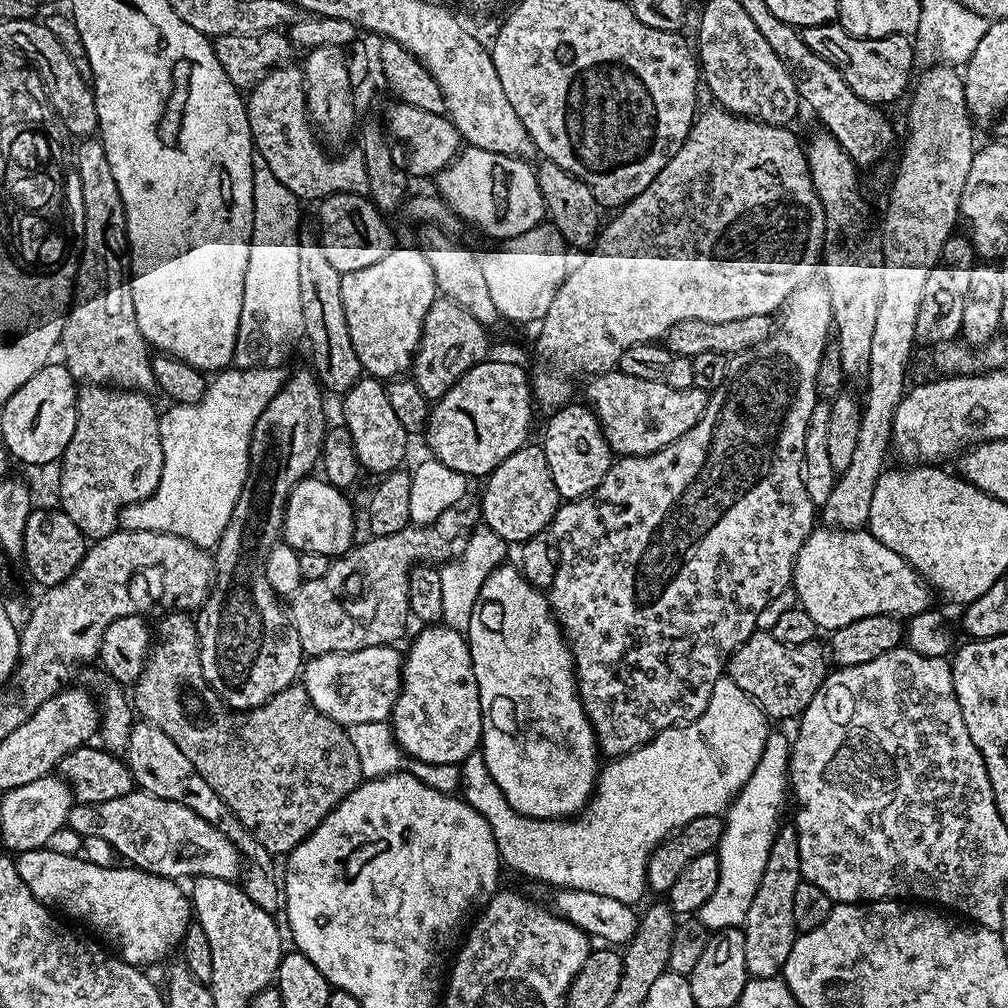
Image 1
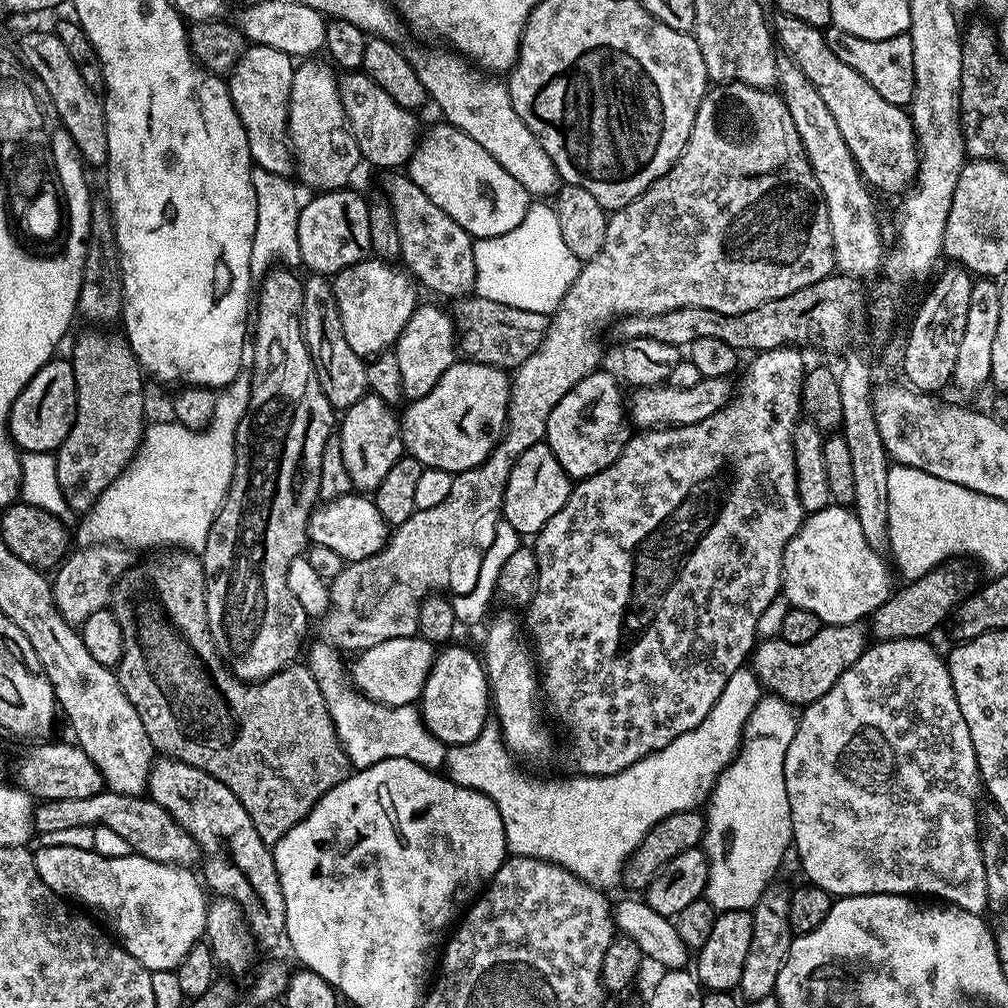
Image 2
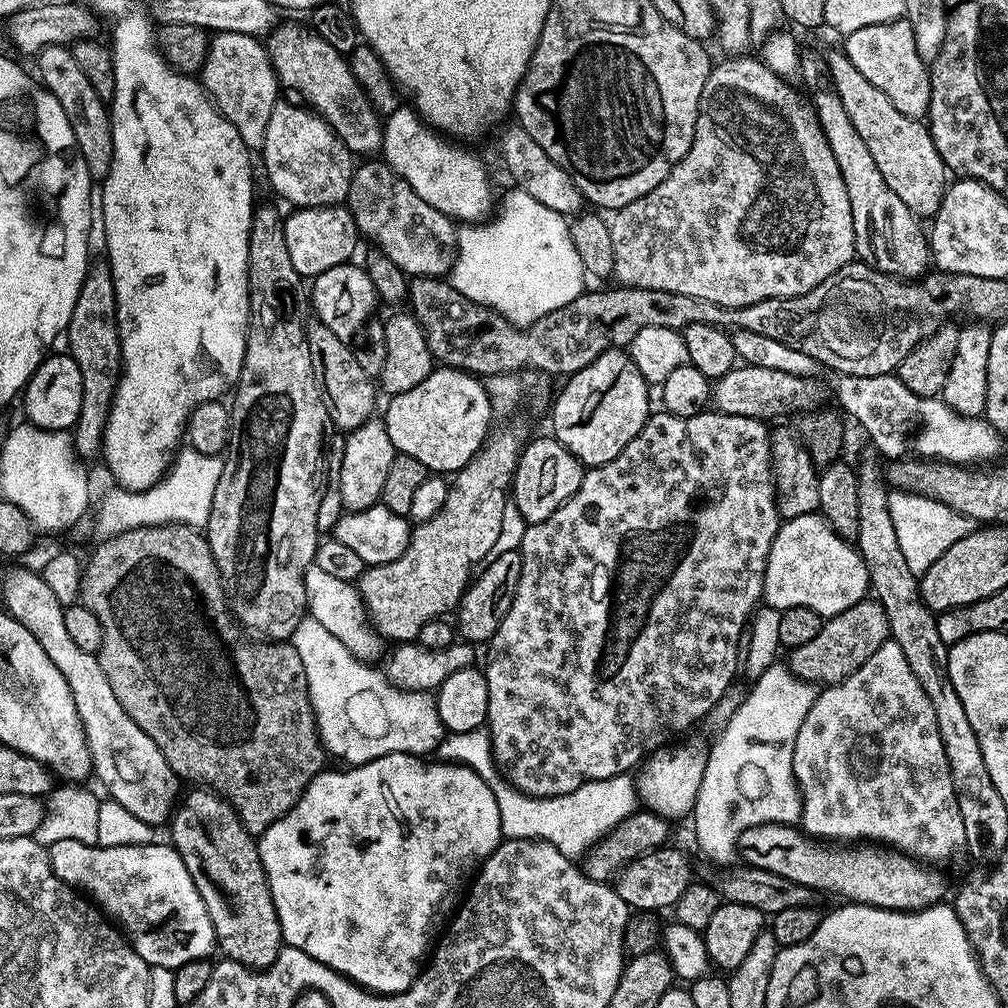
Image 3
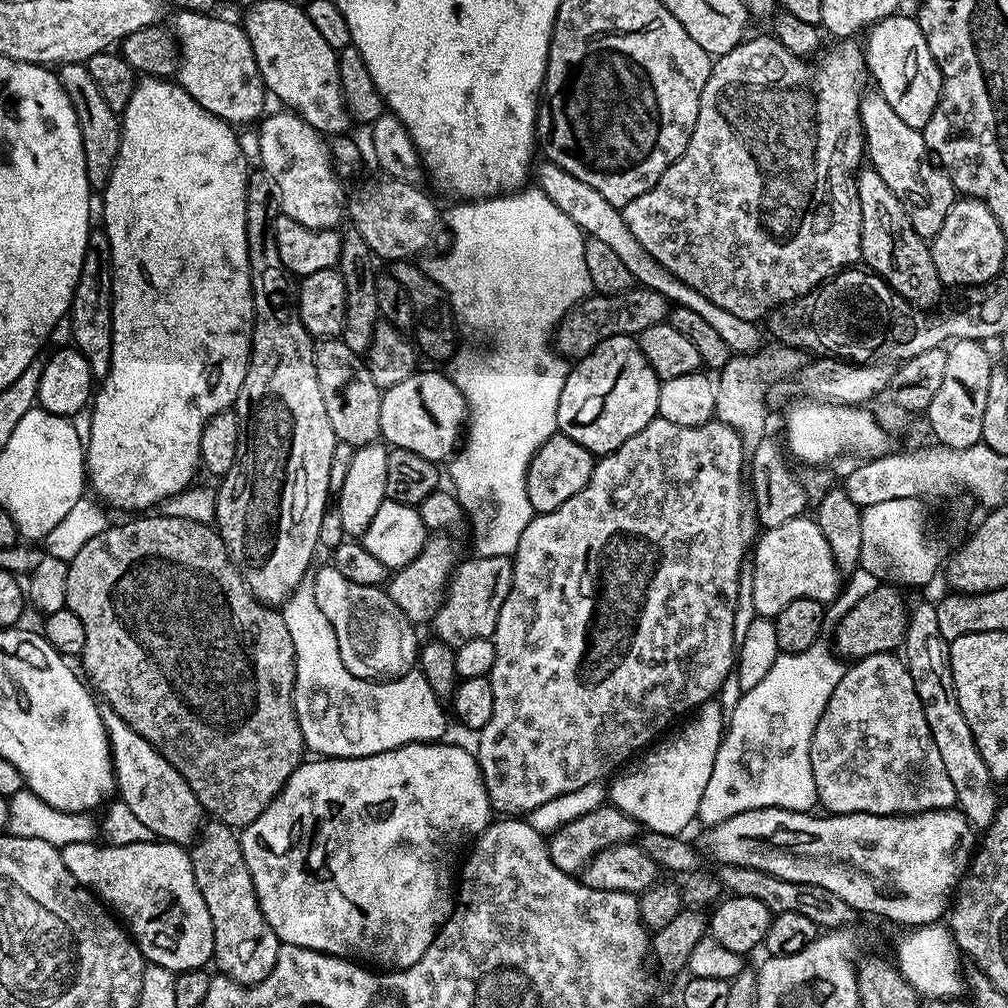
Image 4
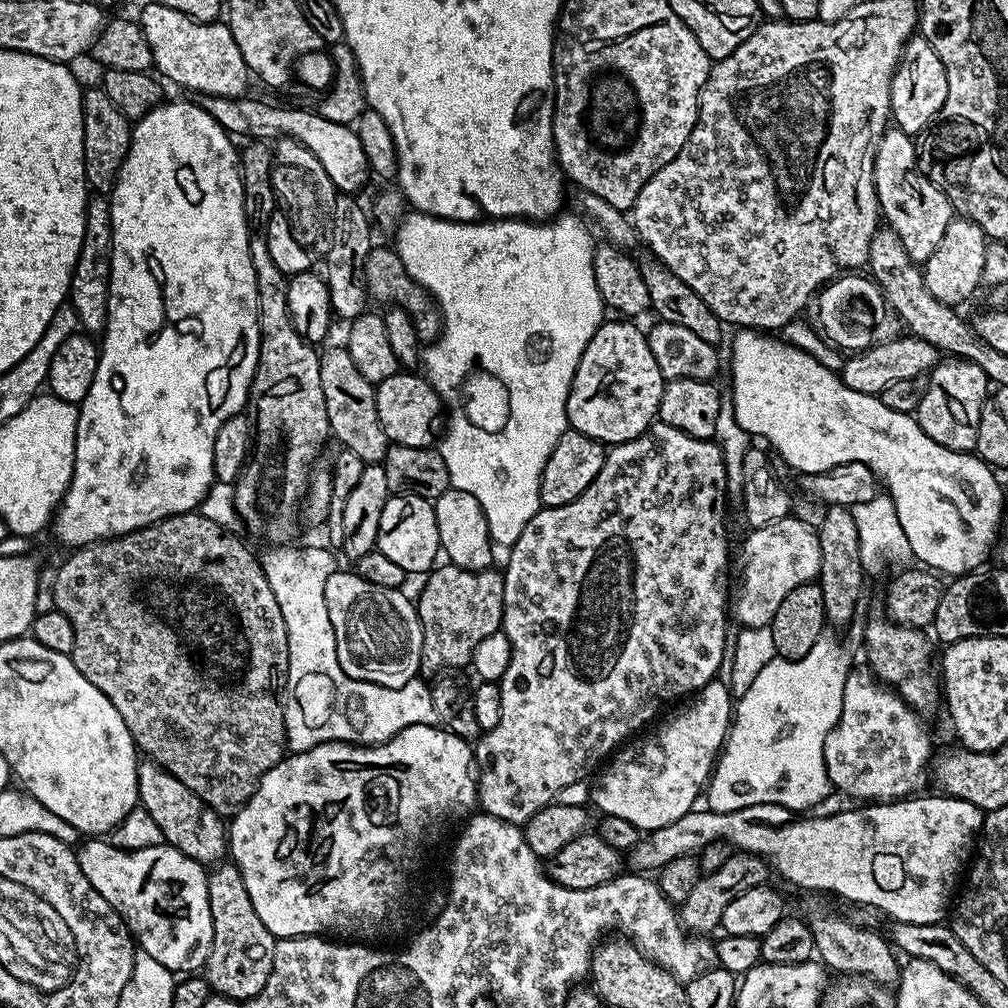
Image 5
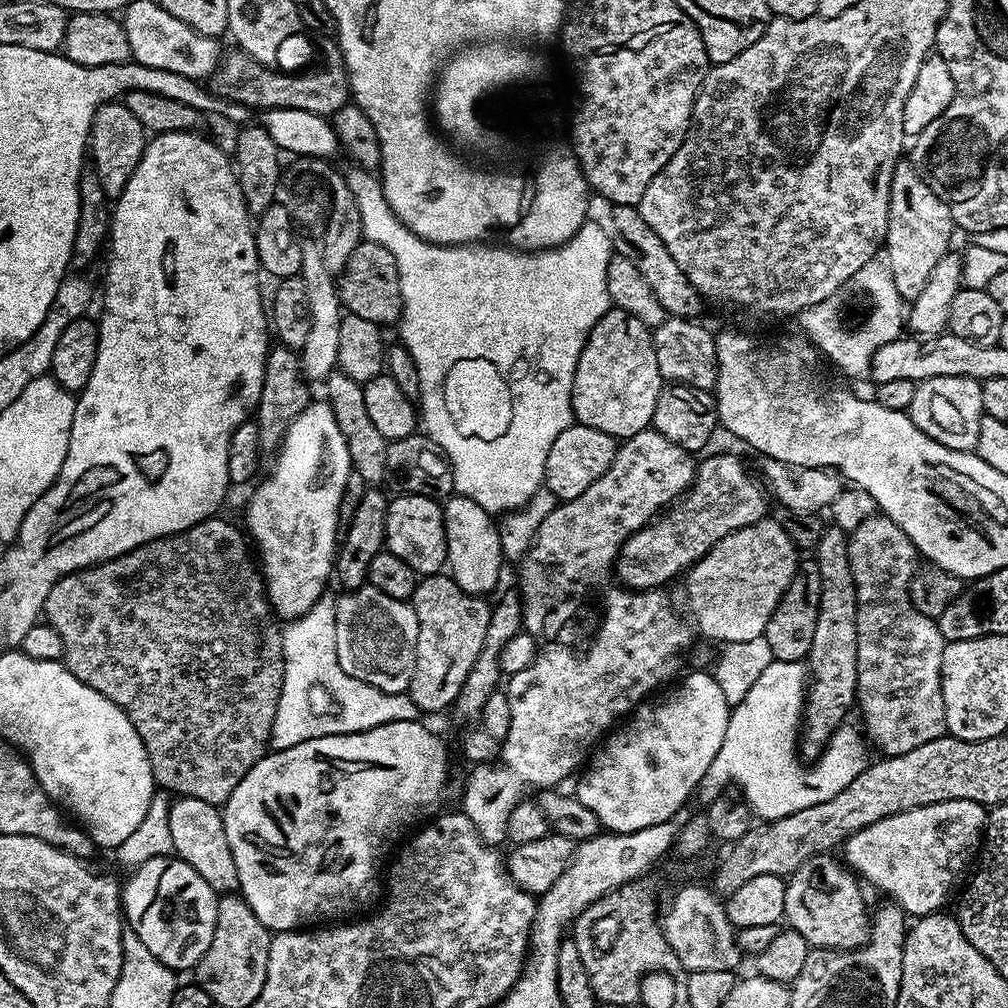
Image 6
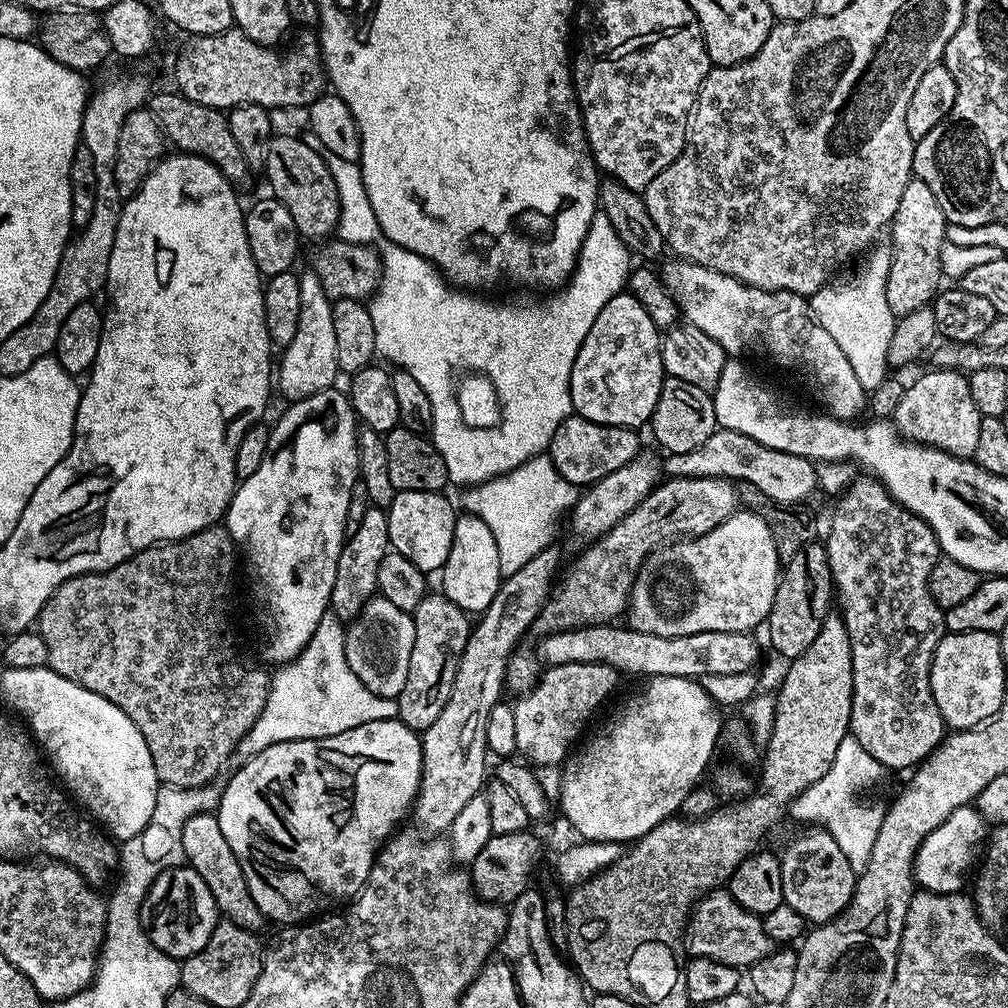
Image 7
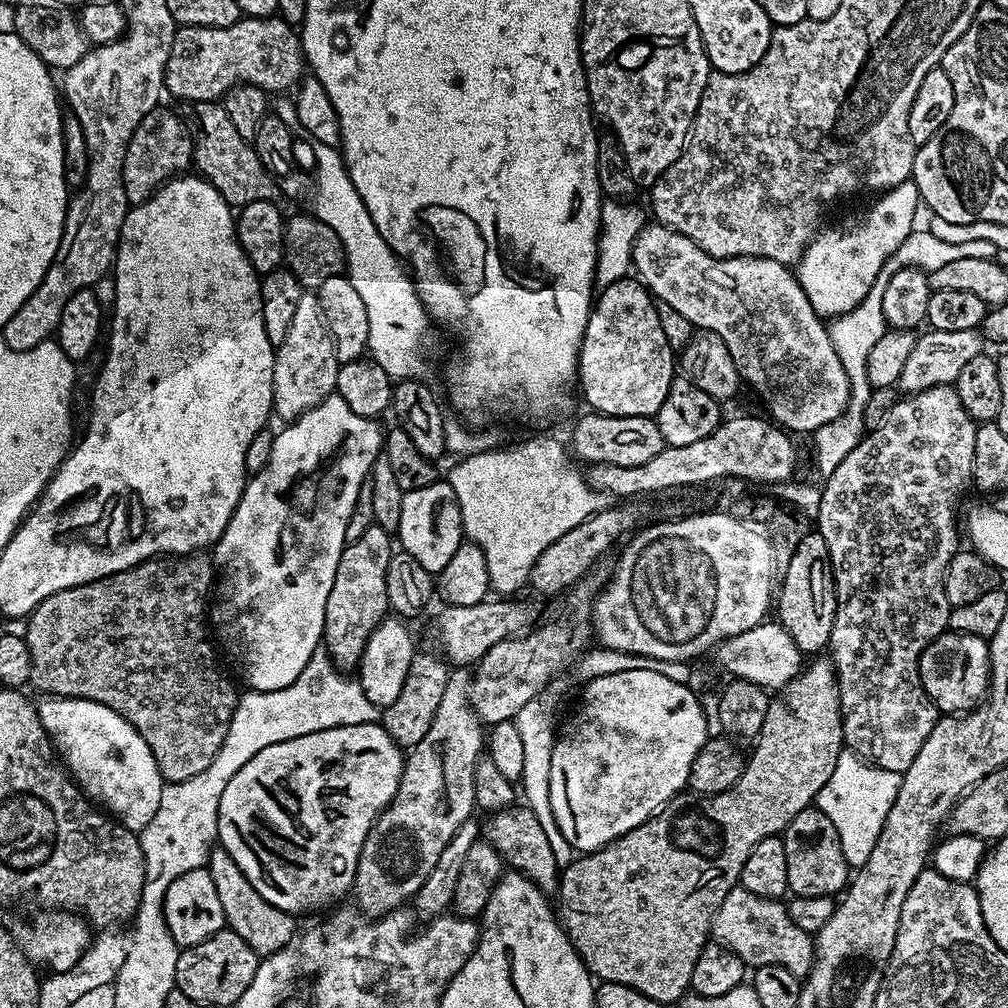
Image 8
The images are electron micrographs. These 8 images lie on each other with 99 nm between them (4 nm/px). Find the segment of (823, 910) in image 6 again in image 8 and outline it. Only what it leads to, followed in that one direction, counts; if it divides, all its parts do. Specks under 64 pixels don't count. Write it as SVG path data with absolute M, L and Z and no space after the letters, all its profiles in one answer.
M813 806L802 810L784 827L782 839L786 846L786 878L788 892L792 896L830 896L843 893L850 883L850 869L846 854L842 854L842 842L834 822Z

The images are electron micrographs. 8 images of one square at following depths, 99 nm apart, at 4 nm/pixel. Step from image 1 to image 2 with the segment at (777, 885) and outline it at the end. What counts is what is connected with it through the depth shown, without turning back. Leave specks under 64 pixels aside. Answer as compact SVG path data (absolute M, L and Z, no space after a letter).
M773 882L768 885L762 898L758 898L756 905L750 909L752 914L750 951L746 953L746 966L742 966L742 978L738 989L739 995L745 1001L767 1000L775 993L778 970L782 970L786 954L794 939L789 922L791 897L791 891L787 887L784 889L780 882Z

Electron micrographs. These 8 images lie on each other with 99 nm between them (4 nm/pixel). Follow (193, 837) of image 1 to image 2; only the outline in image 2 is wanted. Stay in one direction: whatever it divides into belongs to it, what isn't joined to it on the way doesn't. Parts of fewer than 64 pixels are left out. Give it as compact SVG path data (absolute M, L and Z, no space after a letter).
M103 791L90 798L62 798L41 803L34 812L34 828L37 833L75 828L103 826L114 834L126 838L129 849L135 855L145 856L154 862L166 862L181 866L195 865L198 849L194 838L174 822L174 818L162 806L155 804L147 795L127 796L117 792Z

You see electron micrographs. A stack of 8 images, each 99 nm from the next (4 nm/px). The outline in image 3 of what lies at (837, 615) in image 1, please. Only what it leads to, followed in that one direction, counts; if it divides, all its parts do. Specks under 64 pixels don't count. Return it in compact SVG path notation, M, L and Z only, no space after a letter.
M811 512L802 514L802 518L784 520L778 534L770 546L770 554L764 571L763 603L769 608L809 608L825 618L842 614L842 610L850 610L859 600L869 595L868 571L866 562L862 562L860 551L855 543L840 537L823 516Z

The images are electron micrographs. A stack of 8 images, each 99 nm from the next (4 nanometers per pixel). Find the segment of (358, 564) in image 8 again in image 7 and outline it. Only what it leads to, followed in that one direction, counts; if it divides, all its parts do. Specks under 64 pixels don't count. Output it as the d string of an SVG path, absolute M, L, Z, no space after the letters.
M370 506L366 510L366 514L362 517L362 526L358 526L357 532L344 541L343 548L338 554L338 562L336 563L336 581L334 582L334 590L332 591L332 602L330 611L338 617L338 619L351 622L362 610L362 606L366 606L366 602L371 600L378 592L378 566L382 566L382 558L390 550L388 542L388 513L383 508Z

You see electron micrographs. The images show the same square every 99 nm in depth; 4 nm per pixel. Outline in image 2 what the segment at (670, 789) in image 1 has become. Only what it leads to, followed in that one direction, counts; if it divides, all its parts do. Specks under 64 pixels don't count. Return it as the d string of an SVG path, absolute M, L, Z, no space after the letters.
M745 666L739 668L734 674L730 674L730 682L726 682L726 690L722 690L722 694L718 698L718 702L714 702L714 706L710 710L710 714L706 714L706 718L702 718L702 722L698 722L698 726L694 726L694 730L690 730L686 734L682 734L678 738L674 738L674 742L670 742L662 750L651 752L646 758L642 758L638 762L634 762L630 766L626 766L626 770L622 770L618 774L610 774L609 776L582 776L572 774L569 780L548 780L536 781L526 780L520 776L519 772L512 768L514 758L509 752L508 747L504 745L504 739L500 736L500 729L495 723L489 722L482 726L482 730L478 734L478 738L474 738L465 744L451 745L444 753L443 771L449 780L452 780L458 786L466 786L478 790L482 794L486 794L486 798L490 798L490 802L494 802L494 806L498 806L498 814L502 814L502 826L506 834L506 846L509 853L513 856L525 856L526 858L534 858L535 860L549 860L552 864L562 866L570 874L574 874L579 880L584 880L591 888L599 888L601 890L609 890L615 884L619 885L622 880L624 871L624 861L629 860L634 854L634 850L642 842L642 838L646 838L646 834L650 834L650 830L654 826L658 826L658 822L662 822L662 818L670 818L670 814L678 814L679 812L690 812L699 809L701 805L707 801L712 795L712 787L716 785L716 780L731 764L737 752L740 751L740 740L744 736L744 727L750 718L750 714L754 710L754 706L758 706L762 695L762 687L760 680L757 678L751 667Z

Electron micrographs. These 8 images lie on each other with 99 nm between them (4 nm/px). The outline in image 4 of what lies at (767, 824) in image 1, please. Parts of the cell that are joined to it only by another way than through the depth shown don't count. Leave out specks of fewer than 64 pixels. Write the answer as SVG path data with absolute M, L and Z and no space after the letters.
M818 642L805 652L777 656L766 678L748 692L742 692L734 712L727 717L724 737L714 758L714 770L698 806L701 825L726 822L726 818L734 818L734 814L742 814L742 810L785 808L791 812L812 812L817 807L814 770L810 770L810 738L814 736L814 726L822 710L826 710L826 702L830 702L830 694L834 694L834 686L842 682L846 667L845 661L829 645L828 648L824 642Z

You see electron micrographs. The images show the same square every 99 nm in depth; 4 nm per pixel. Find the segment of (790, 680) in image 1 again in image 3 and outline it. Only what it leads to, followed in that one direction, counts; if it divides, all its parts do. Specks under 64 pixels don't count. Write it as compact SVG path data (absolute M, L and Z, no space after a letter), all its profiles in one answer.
M875 598L859 600L850 610L842 610L842 614L825 619L822 630L813 641L789 651L788 667L800 680L820 686L841 684L847 676L854 674L878 646L882 646L890 638L890 622L886 618L886 610Z

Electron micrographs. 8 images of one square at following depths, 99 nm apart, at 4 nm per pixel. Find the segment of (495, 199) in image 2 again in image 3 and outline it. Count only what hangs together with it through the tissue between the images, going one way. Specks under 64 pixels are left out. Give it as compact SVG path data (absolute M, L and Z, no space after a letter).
M401 106L394 110L394 114L383 117L384 133L380 152L384 163L398 174L434 210L452 217L456 222L483 222L493 215L494 200L492 204L492 180L488 177L488 168L471 152L471 147L460 142L453 142L449 137L439 133L428 125L411 106Z

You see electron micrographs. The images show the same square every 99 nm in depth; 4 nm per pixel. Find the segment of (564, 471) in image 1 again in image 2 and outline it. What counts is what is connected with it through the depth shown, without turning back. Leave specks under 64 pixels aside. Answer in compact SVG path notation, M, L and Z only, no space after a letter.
M597 370L582 378L562 398L562 402L550 410L546 443L550 450L554 450L554 458L558 458L562 470L566 470L568 477L576 482L590 478L613 464L618 454L622 454L630 435L626 392L624 396L619 379L616 381L604 371Z

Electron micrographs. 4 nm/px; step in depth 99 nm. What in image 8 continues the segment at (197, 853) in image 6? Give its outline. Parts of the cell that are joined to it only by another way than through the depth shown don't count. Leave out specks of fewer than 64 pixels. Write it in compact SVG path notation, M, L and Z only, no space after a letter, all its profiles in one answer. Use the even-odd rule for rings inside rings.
M219 846L213 847L208 854L207 870L210 878L214 878L214 890L218 890L218 902L222 902L222 914L224 923L242 942L246 942L256 951L257 957L263 958L282 950L287 944L293 943L297 935L298 927L294 921L293 913L278 910L278 906L270 906L254 886L238 870L234 858L225 848ZM293 935L293 936L292 936Z

